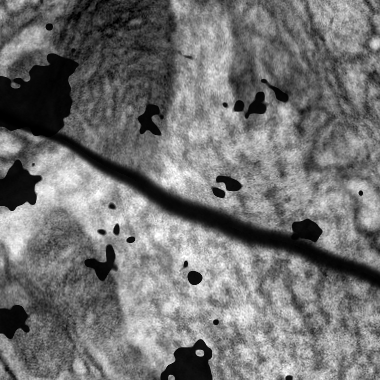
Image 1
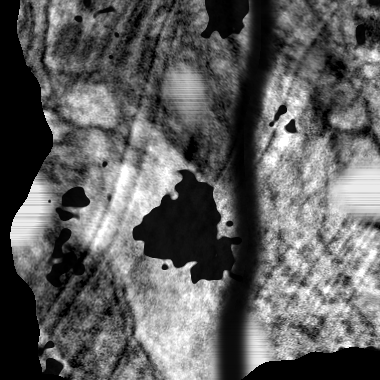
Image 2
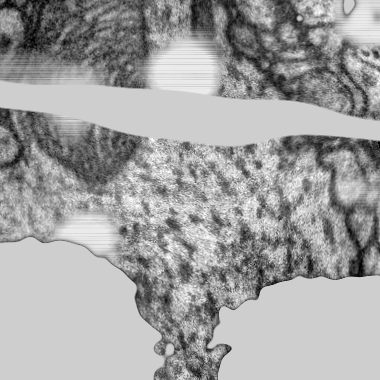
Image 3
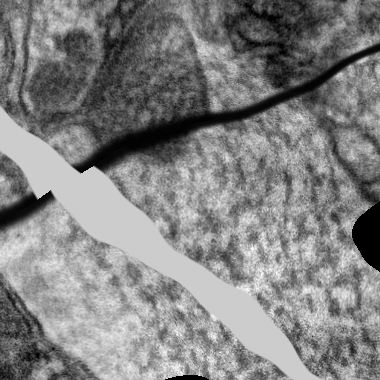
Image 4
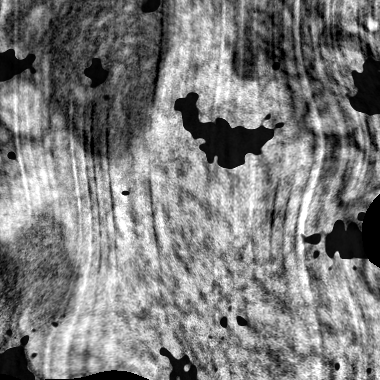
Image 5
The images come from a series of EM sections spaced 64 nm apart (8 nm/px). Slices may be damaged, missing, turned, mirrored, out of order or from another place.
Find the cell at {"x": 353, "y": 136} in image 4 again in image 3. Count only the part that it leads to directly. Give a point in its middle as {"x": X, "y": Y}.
{"x": 348, "y": 184}

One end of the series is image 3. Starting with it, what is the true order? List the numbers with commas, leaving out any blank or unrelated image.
3, 1, 5, 2, 4

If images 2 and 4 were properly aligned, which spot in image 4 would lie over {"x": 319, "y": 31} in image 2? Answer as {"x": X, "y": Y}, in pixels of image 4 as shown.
{"x": 330, "y": 37}

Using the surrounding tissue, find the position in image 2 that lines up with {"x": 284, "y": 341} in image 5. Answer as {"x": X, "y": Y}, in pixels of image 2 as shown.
{"x": 304, "y": 309}

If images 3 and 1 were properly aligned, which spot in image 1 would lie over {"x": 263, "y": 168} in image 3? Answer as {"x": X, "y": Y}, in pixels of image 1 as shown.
{"x": 286, "y": 179}

